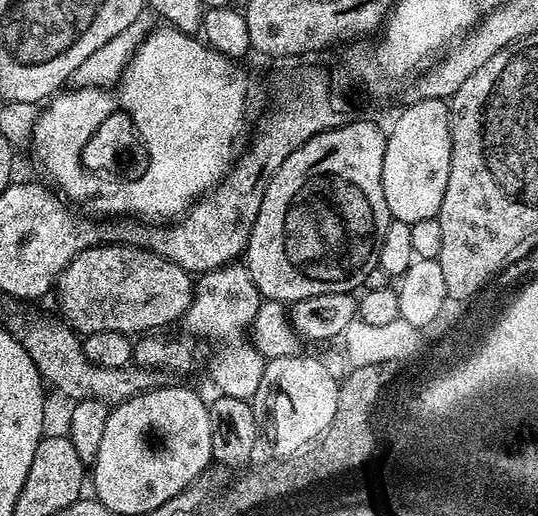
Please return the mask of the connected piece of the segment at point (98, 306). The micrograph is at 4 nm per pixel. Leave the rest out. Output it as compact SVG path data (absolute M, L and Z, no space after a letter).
M105 244L97 248L87 248L84 252L78 252L76 256L69 261L59 273L57 277L57 293L59 292L59 308L63 311L62 319L66 321L70 327L74 328L80 334L88 332L100 332L101 330L113 330L120 332L126 336L134 337L135 332L138 334L151 334L156 330L163 330L166 324L182 321L183 315L189 310L189 306L195 297L196 281L193 279L192 273L186 272L181 266L177 266L173 262L169 262L163 256L159 256L156 252L149 252L146 248L132 248L130 244Z

